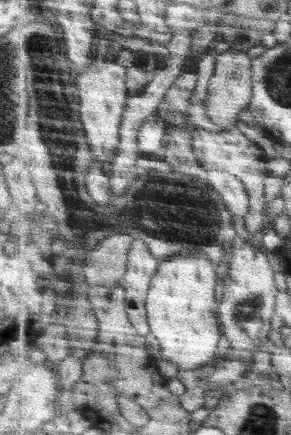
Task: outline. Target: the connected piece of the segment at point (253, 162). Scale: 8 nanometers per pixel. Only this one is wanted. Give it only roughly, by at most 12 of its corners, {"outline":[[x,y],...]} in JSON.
{"outline":[[194,127],[199,163],[247,186],[249,230],[266,226],[263,149],[241,129]]}

